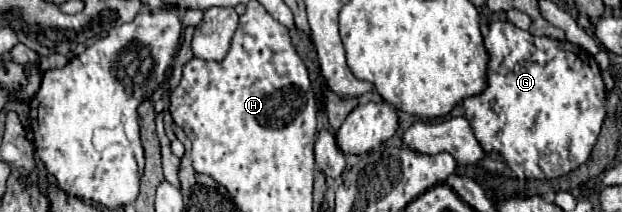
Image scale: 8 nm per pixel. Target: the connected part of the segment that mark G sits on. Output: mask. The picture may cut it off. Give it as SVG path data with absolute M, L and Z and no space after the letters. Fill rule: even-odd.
M494 21L484 45L490 53L488 89L462 101L480 145L498 153L514 177L552 179L582 165L606 117L606 87L594 57L574 43L536 37L510 21Z

